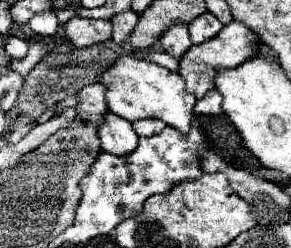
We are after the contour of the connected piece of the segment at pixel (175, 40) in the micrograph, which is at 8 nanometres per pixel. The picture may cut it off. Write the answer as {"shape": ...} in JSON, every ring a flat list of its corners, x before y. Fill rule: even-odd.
{"shape":[[174,26,174,30,168,30,162,36,160,46,162,46,162,50,166,54,170,54,172,58,180,60,192,48,192,42,190,42,190,36,188,36,188,28,186,26]]}

